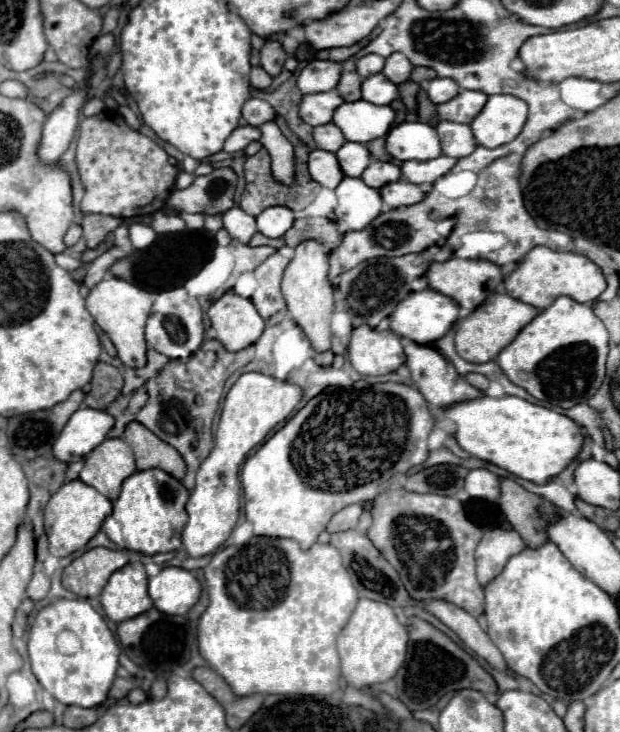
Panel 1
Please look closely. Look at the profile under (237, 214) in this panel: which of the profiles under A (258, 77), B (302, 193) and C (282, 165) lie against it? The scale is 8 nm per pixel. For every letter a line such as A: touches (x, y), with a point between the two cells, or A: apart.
A: apart
B: touches (245, 211)
C: apart

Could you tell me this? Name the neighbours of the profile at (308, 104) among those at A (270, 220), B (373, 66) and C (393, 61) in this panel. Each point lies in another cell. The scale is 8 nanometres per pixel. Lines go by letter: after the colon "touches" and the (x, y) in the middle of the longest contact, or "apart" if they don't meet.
A: apart
B: apart
C: apart

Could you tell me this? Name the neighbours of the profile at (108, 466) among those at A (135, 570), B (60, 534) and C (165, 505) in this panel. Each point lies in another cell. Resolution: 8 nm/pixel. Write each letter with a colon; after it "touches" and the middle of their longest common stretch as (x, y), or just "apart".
A: apart
B: touches (95, 489)
C: touches (121, 485)

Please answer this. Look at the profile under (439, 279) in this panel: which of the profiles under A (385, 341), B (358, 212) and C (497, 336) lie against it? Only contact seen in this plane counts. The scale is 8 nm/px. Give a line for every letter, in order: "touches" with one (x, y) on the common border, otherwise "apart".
A: apart
B: apart
C: touches (485, 300)

